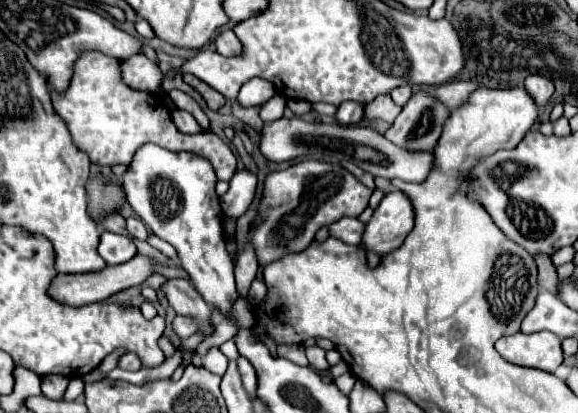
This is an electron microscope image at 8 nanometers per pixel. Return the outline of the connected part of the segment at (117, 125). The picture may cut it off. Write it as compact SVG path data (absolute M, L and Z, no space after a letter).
M87 52L77 60L75 74L65 94L55 94L51 90L53 108L55 112L67 122L73 142L79 144L91 158L91 162L99 166L115 166L115 164L129 164L135 152L143 144L157 144L165 150L173 152L191 152L203 156L211 162L219 180L229 182L235 172L237 158L229 144L225 144L213 132L199 132L199 134L181 134L169 114L165 102L155 94L135 92L121 82L121 68L119 60L113 60L101 52Z

